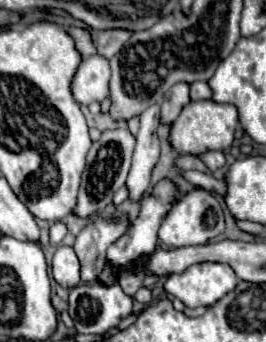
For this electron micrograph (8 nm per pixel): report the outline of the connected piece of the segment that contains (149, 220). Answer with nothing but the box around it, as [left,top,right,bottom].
[98,180,178,286]

